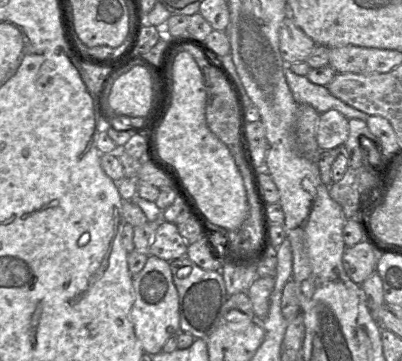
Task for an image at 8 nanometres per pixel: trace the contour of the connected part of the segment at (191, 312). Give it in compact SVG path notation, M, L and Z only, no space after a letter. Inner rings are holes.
M187 256L170 261L170 269L179 296L180 330L191 334L195 339L207 340L217 326L222 324L222 310L229 299L221 271L204 270Z

